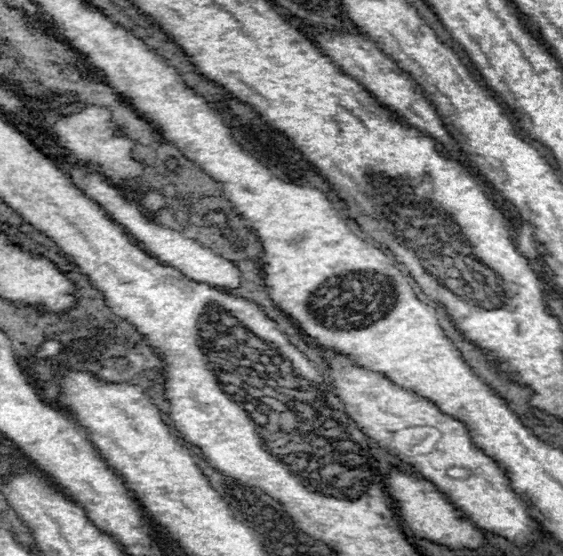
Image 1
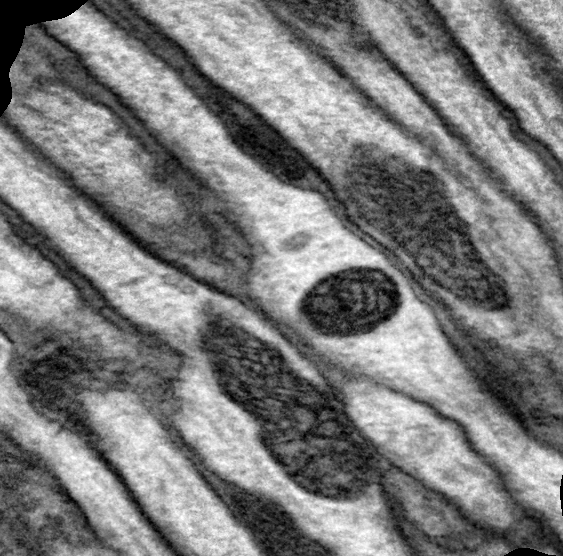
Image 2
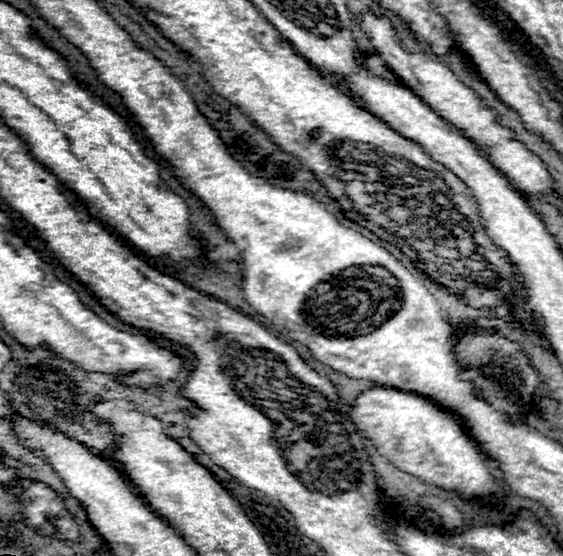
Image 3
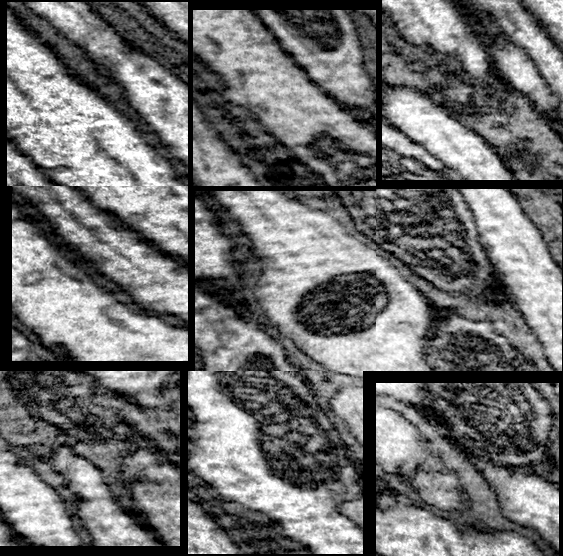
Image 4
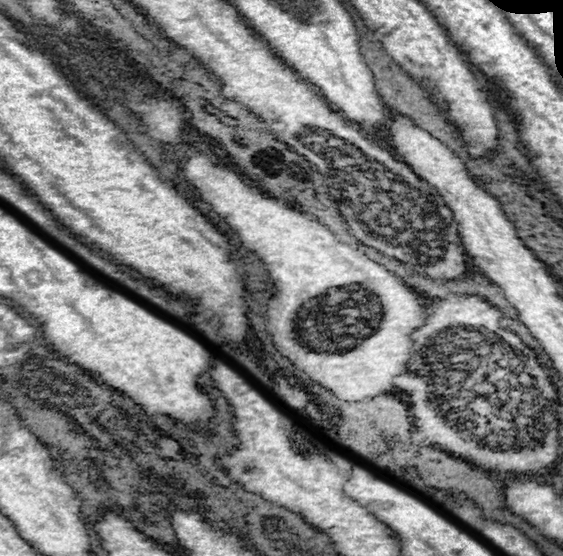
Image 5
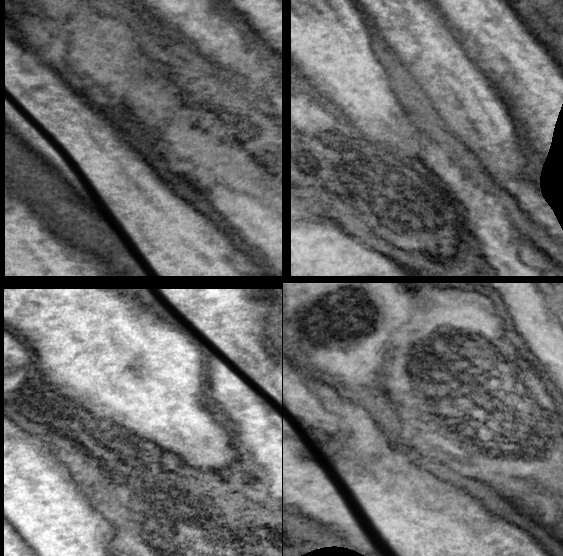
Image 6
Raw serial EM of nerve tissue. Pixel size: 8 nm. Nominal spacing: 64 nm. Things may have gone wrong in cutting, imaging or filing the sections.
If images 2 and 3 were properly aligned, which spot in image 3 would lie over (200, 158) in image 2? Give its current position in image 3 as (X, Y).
(194, 166)

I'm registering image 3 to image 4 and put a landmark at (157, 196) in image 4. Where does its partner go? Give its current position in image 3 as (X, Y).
(140, 210)

